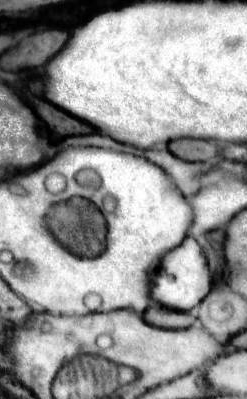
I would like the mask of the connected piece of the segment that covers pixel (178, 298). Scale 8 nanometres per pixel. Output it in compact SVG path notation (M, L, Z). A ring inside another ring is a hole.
M189 236L183 240L181 246L173 248L159 264L157 272L153 272L151 280L151 298L153 302L171 308L171 310L191 310L197 306L205 294L211 290L211 280L209 280L209 268L207 268L207 258L203 256L201 246Z

